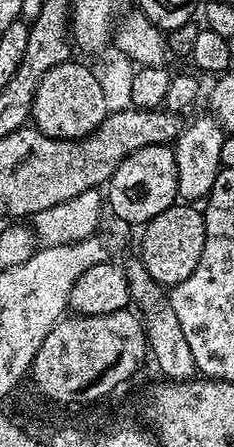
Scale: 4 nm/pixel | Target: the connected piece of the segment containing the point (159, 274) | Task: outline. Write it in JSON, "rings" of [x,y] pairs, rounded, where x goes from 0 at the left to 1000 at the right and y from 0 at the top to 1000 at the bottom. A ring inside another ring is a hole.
{"rings":[[[752,456],[705,465],[705,474],[624,497],[607,515],[611,535],[594,541],[590,575],[632,604],[637,617],[679,640],[726,644],[825,617],[825,600],[842,600],[842,582],[859,582],[859,564],[876,564],[885,535],[868,472],[846,459]]]}

